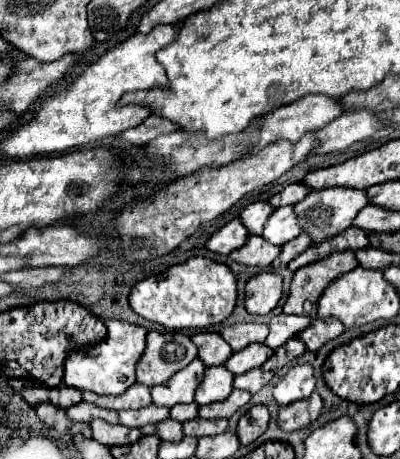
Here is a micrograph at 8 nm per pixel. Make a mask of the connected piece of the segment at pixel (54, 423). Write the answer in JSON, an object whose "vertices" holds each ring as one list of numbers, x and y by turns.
{"vertices":[[41,403,35,407,39,419,47,425,47,427,53,427,55,431,59,433,69,433,69,435,75,435,75,433,81,433,83,437,91,437,91,429,87,423,77,423,77,421,71,421,65,413,65,409,59,409,51,403]]}

